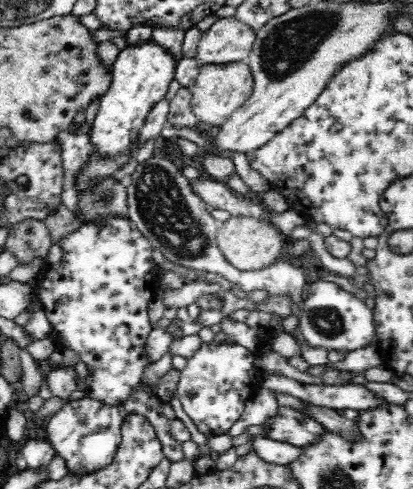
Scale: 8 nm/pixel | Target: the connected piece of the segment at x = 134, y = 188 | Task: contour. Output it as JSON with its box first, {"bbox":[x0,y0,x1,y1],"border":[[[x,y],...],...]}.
{"bbox":[126,152,309,300],"border":[[[155,152],[153,157],[147,158],[145,162],[137,162],[137,166],[129,178],[126,185],[127,214],[133,219],[143,236],[151,241],[151,244],[163,254],[164,258],[176,265],[180,264],[187,268],[201,270],[201,272],[209,272],[209,274],[219,274],[243,291],[266,289],[268,292],[283,292],[283,290],[290,290],[294,294],[295,300],[302,300],[305,287],[309,282],[305,269],[293,267],[287,263],[287,260],[276,260],[268,267],[253,270],[239,270],[234,264],[231,264],[231,261],[221,252],[216,240],[220,222],[211,215],[211,207],[207,210],[206,200],[201,197],[201,193],[197,193],[193,183],[183,175],[181,166],[175,165],[167,156]]]}

